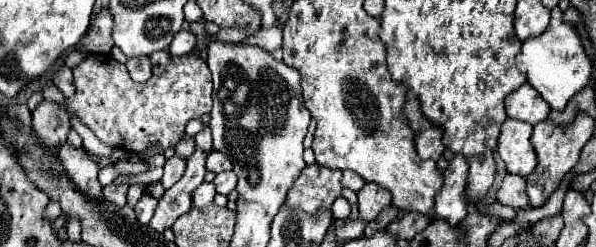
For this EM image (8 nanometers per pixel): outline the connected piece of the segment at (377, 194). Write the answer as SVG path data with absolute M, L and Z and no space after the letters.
M367 182L359 192L357 192L357 198L359 198L359 216L363 220L375 220L377 214L391 204L391 196L389 196L389 190L381 188L379 184L373 184L373 182Z

